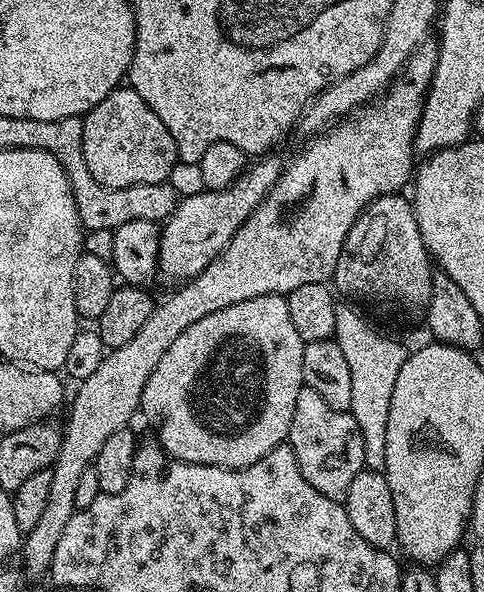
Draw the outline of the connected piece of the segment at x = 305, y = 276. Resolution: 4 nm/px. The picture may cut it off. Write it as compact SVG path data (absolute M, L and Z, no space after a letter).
M427 40L411 58L406 66L394 77L393 82L372 102L351 110L345 118L338 119L332 126L313 135L310 142L291 162L287 161L282 168L282 175L268 192L266 199L254 209L252 216L232 236L230 243L220 252L220 256L204 272L195 278L183 281L175 294L167 296L154 307L152 316L144 320L144 328L128 340L128 344L120 344L120 348L110 350L105 355L99 368L77 387L78 395L70 406L70 415L64 421L60 452L52 467L52 488L48 492L48 505L40 516L36 528L25 531L20 547L20 558L26 561L24 570L27 575L45 575L52 564L52 556L56 553L56 543L72 520L76 504L76 487L80 484L80 476L91 469L100 448L104 448L104 440L112 436L112 432L127 429L130 417L139 413L142 405L144 384L148 384L148 376L160 364L160 356L168 352L172 340L180 336L196 320L204 320L212 312L220 312L240 300L248 300L256 296L269 294L291 294L300 284L329 283L334 277L334 269L340 260L340 252L344 248L344 240L348 240L348 232L352 232L352 224L364 213L367 206L389 194L405 191L416 170L416 151L414 137L420 124L422 109L426 106L426 94L432 84L432 76L436 72L438 59L438 43Z

